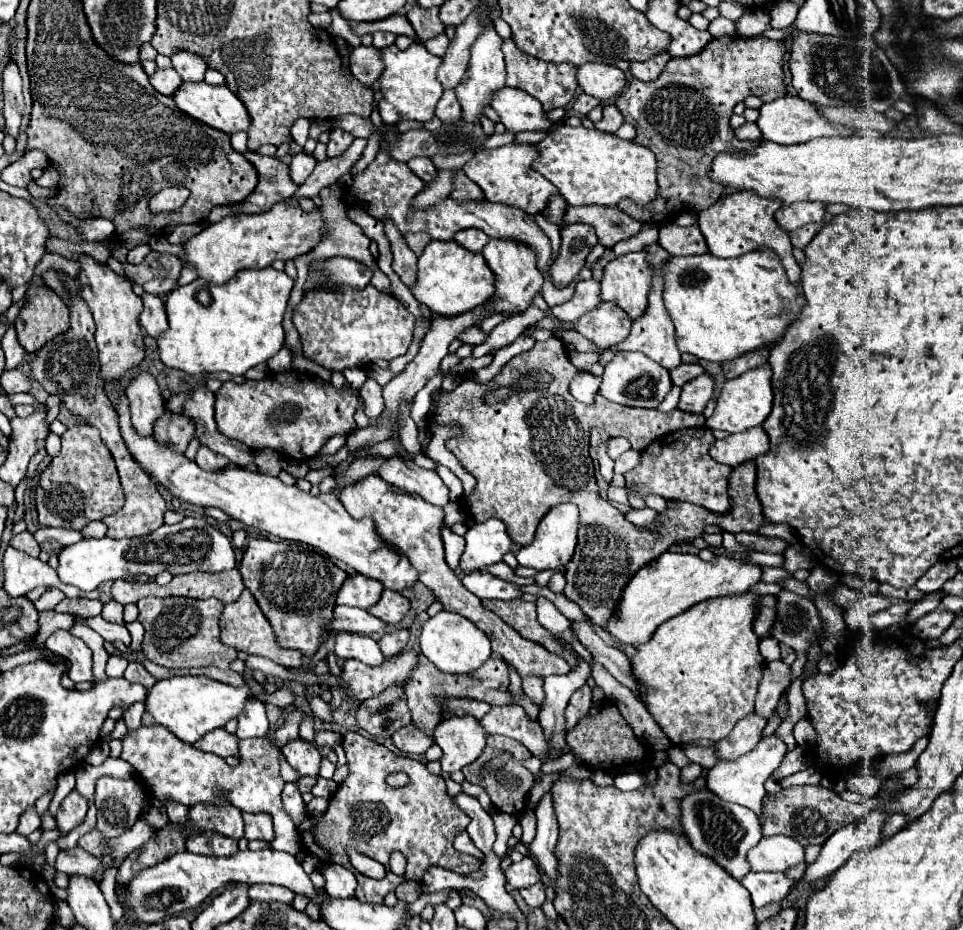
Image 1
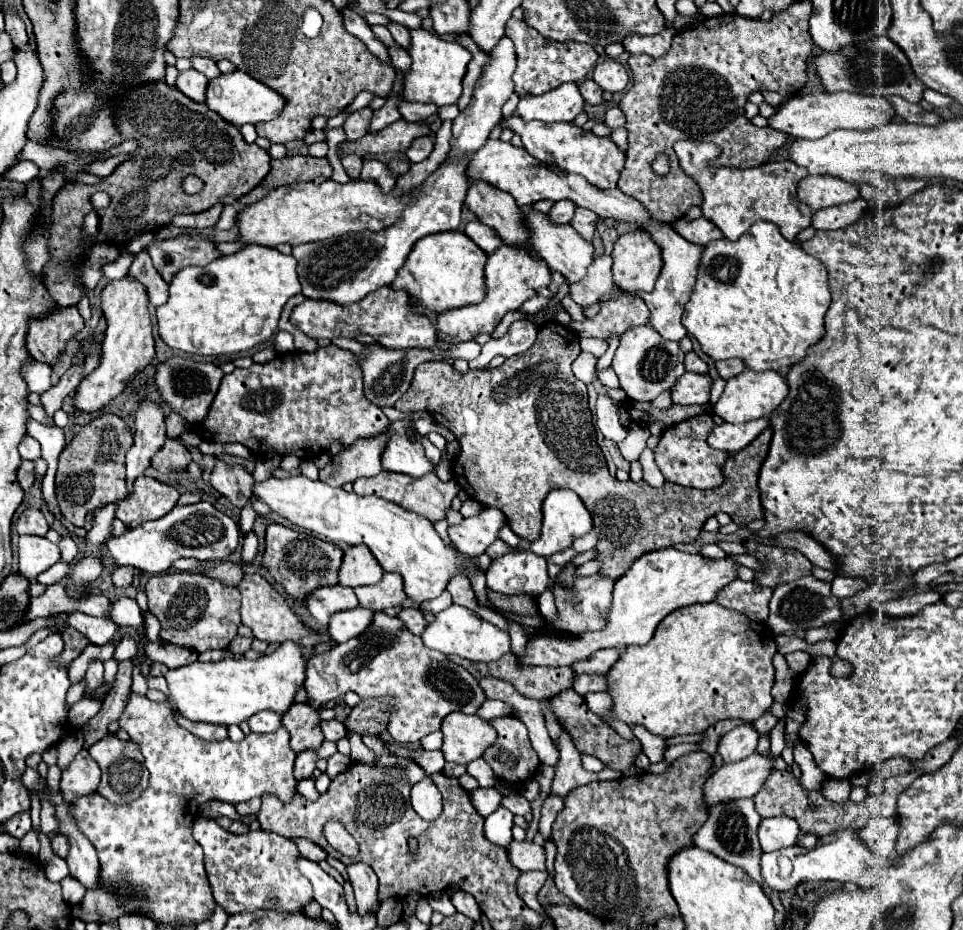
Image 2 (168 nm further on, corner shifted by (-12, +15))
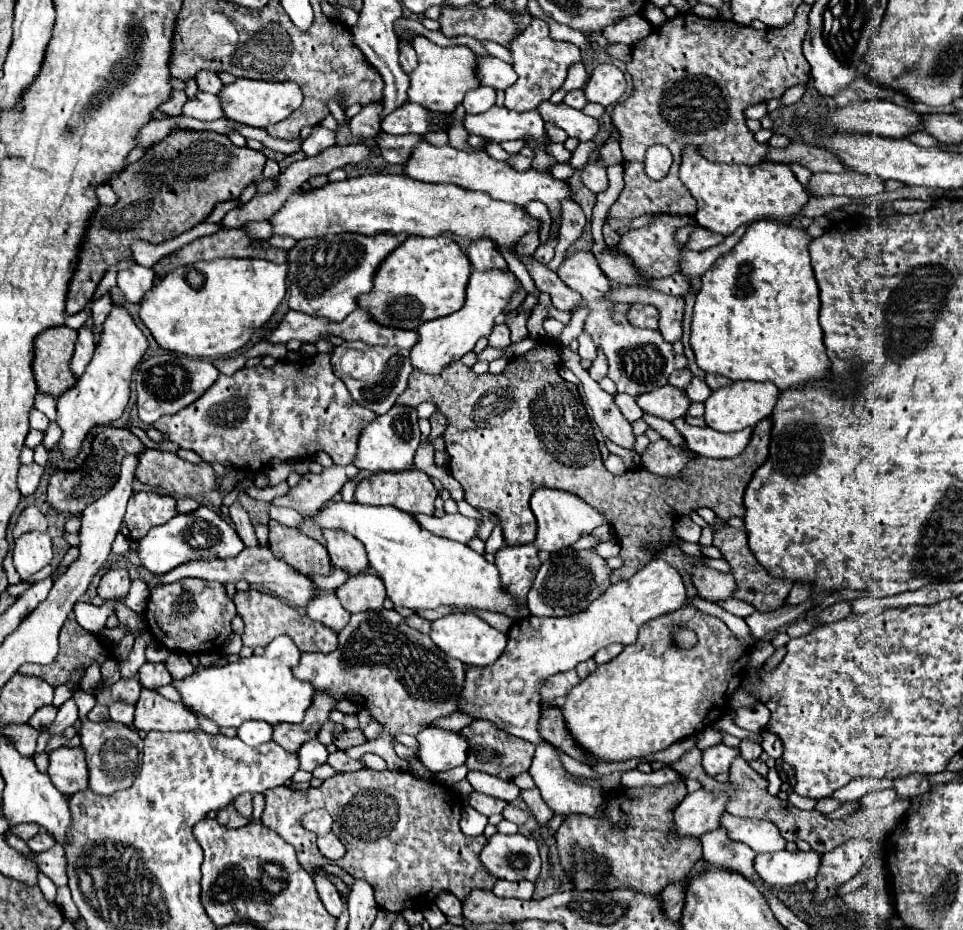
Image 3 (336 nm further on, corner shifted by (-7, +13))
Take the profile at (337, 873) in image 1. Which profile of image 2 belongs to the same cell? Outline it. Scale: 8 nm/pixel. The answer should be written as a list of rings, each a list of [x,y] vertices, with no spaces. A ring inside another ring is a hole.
[[[361,862],[355,864],[347,864],[347,878],[355,890],[355,900],[357,900],[357,910],[361,914],[369,912],[369,910],[377,910],[379,908],[379,900],[377,900],[377,876],[375,872]]]

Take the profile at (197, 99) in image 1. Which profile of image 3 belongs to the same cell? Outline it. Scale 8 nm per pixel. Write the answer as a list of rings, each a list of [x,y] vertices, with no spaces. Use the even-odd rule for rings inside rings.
[[[236,80],[228,84],[218,94],[222,102],[222,110],[228,120],[246,124],[246,126],[260,126],[266,128],[288,118],[300,104],[302,104],[302,90],[296,82],[264,82],[264,80]]]

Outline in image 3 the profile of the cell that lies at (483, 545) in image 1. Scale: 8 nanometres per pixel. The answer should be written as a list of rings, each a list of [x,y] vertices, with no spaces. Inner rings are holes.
[[[414,514],[414,520],[428,532],[448,538],[448,540],[456,540],[466,544],[470,538],[476,536],[478,530],[478,522],[472,518],[466,518],[462,514],[444,514],[442,518],[436,516],[424,516],[424,514]]]

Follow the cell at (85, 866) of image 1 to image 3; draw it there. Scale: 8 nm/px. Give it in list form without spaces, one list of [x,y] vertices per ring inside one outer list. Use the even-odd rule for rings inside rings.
[[[40,832],[40,834],[36,834],[34,838],[30,838],[26,844],[28,844],[28,848],[30,848],[34,854],[40,854],[40,852],[50,850],[56,842],[54,842],[54,838],[50,838],[48,832]]]

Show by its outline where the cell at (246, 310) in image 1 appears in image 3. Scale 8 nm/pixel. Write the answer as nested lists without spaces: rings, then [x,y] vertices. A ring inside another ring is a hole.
[[[210,260],[210,262],[196,262],[194,268],[204,274],[202,288],[194,290],[188,280],[188,268],[178,268],[176,272],[170,272],[164,280],[156,282],[152,288],[152,294],[140,302],[140,320],[150,330],[154,340],[160,348],[178,352],[192,358],[220,358],[226,354],[232,354],[240,350],[254,330],[258,330],[264,322],[270,320],[278,304],[282,302],[286,294],[286,264],[274,264],[268,260]]]

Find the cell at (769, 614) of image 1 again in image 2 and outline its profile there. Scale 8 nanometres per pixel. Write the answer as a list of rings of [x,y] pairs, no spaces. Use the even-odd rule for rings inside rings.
[[[733,580],[719,592],[717,602],[725,608],[733,608],[745,614],[755,622],[765,622],[769,614],[771,596],[773,596],[773,588],[761,588],[761,584],[757,582]]]

